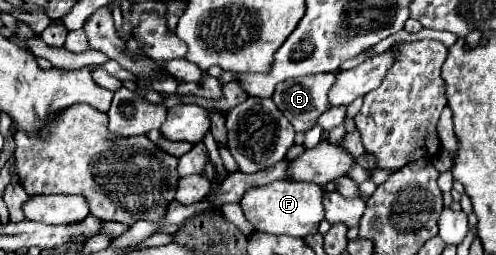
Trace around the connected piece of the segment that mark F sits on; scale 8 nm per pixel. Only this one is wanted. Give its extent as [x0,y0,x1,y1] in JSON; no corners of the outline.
[241,181,325,237]

